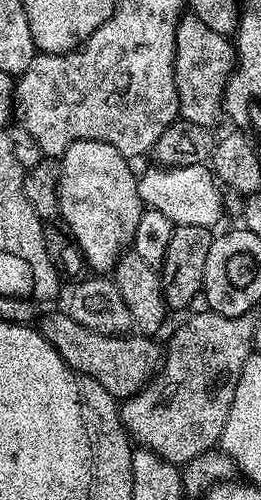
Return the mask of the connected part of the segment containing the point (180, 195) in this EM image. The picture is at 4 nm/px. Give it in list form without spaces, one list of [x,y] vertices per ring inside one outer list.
[[[207,164],[180,168],[154,167],[139,176],[139,196],[148,209],[161,211],[174,225],[184,224],[214,229],[215,223],[224,218],[225,196],[223,192],[219,193],[221,185]]]

